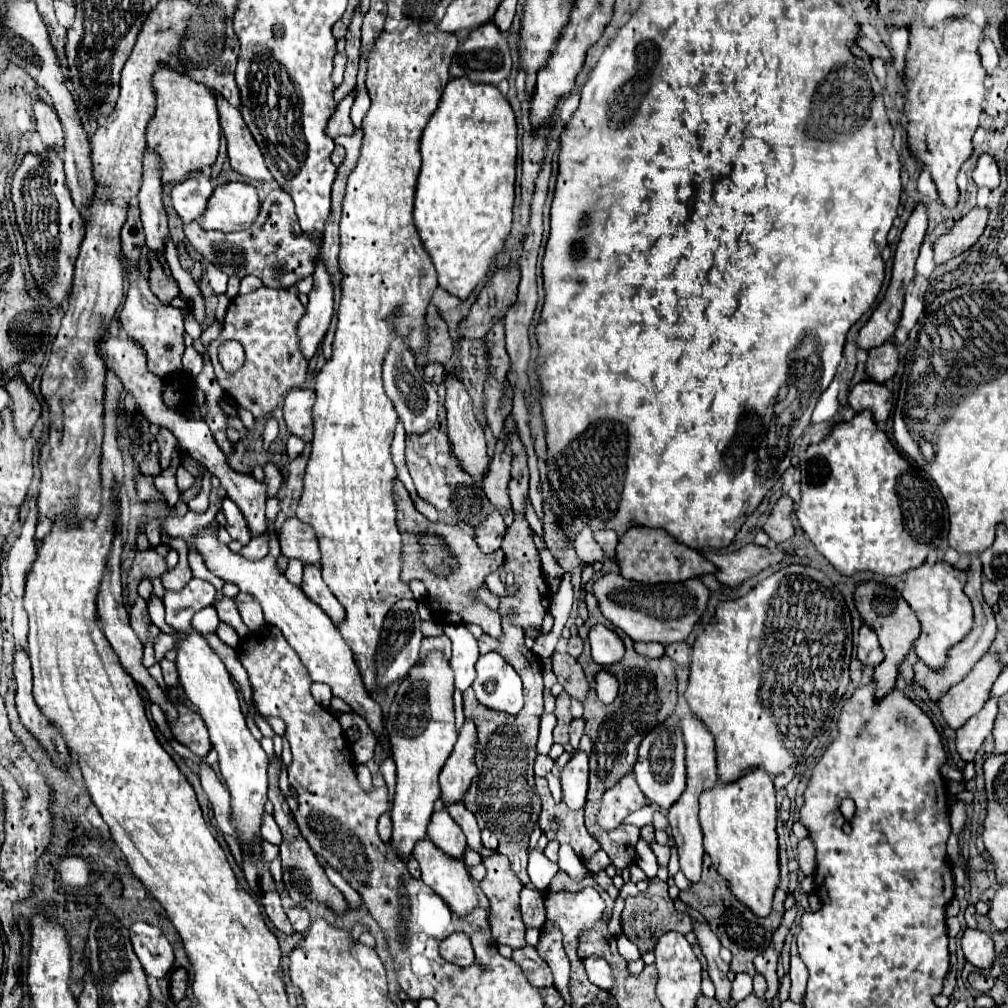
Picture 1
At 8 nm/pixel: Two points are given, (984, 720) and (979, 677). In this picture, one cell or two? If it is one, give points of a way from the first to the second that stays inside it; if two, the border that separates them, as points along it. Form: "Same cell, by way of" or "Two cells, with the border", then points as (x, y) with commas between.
Two cells, with the border (956, 731), (968, 721), (968, 718), (977, 714), (991, 696)

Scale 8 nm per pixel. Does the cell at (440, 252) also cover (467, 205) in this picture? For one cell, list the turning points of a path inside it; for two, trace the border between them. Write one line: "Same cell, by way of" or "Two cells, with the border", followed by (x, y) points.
Same cell, by way of (449, 246)

